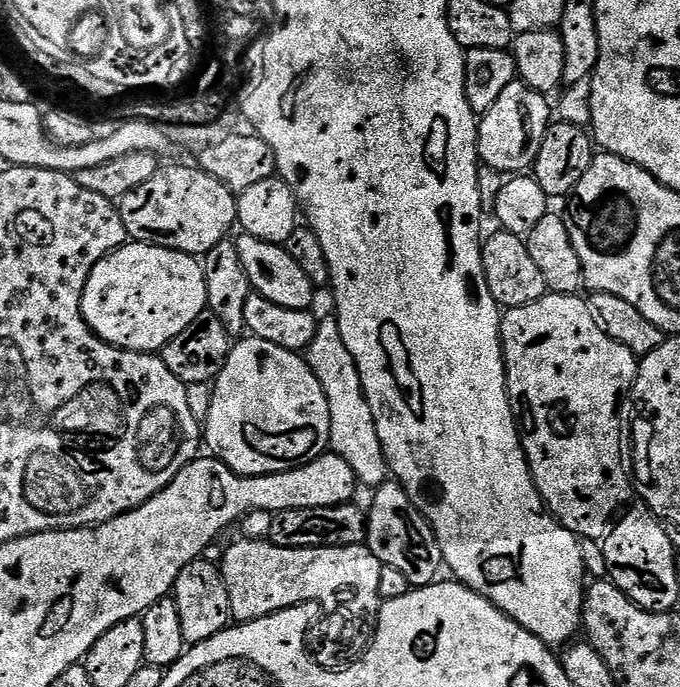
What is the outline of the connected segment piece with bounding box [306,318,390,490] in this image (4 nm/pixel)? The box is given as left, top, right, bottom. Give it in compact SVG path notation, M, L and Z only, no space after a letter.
M334 318L321 319L316 326L314 342L306 350L306 359L310 370L318 378L330 406L330 448L335 455L342 457L354 470L357 481L368 490L375 490L389 479L388 463L378 442L378 430L370 402L362 390L362 378L350 350L346 350L346 341L342 339L342 330Z

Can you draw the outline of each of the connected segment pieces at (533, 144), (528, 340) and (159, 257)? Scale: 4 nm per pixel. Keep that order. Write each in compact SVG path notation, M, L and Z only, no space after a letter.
M519 82L506 86L502 90L498 102L490 106L490 110L478 120L478 154L480 163L486 167L492 167L494 170L503 174L524 174L535 165L538 158L538 150L542 150L544 135L547 134L550 127L550 121L553 119L554 112L548 109L549 97L543 92L536 92L530 86Z
M549 294L543 296L538 302L530 302L530 306L507 309L500 321L500 341L504 347L504 369L508 375L508 397L512 403L512 411L518 417L520 442L524 445L524 454L528 457L528 468L532 471L532 481L536 483L538 494L544 499L544 504L548 507L549 512L566 530L570 530L578 538L603 541L608 534L608 529L613 523L614 517L625 507L624 499L631 492L633 495L634 492L629 465L628 468L624 465L626 416L624 420L623 414L620 413L620 403L623 400L625 403L626 397L631 393L632 384L636 381L638 358L626 346L622 346L614 338L608 336L596 315L592 312L589 301L587 299L579 300L580 298L576 294L571 296Z
M125 243L123 248L100 260L98 266L90 274L86 282L86 290L82 294L82 314L89 328L100 339L116 348L124 348L128 352L159 353L198 314L202 314L208 307L208 291L206 290L206 278L201 261L194 256L187 256L185 252L175 252L169 248L159 248L153 244Z

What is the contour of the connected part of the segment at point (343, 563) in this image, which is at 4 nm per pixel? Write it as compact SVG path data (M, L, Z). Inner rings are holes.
M242 539L223 549L224 561L218 567L230 594L232 620L247 622L266 618L275 612L295 608L308 596L324 600L324 604L354 602L379 609L382 601L378 594L380 560L364 544L345 548L283 548L274 546L269 539Z

